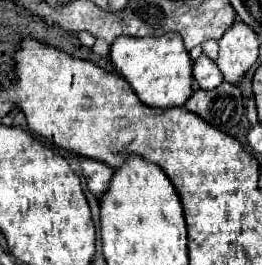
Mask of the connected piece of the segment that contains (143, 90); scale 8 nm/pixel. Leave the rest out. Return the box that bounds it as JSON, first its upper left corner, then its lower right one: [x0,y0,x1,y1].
[111,32,191,108]

